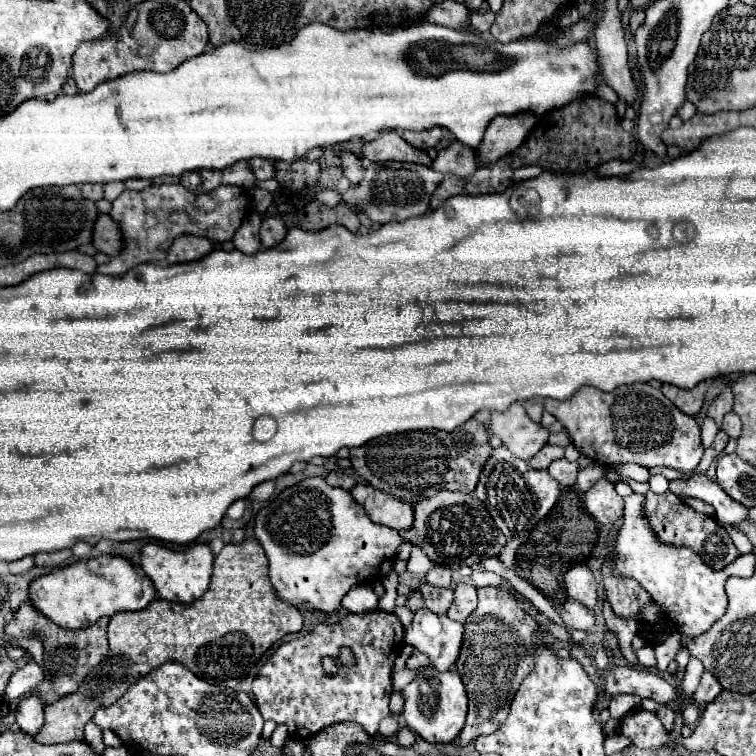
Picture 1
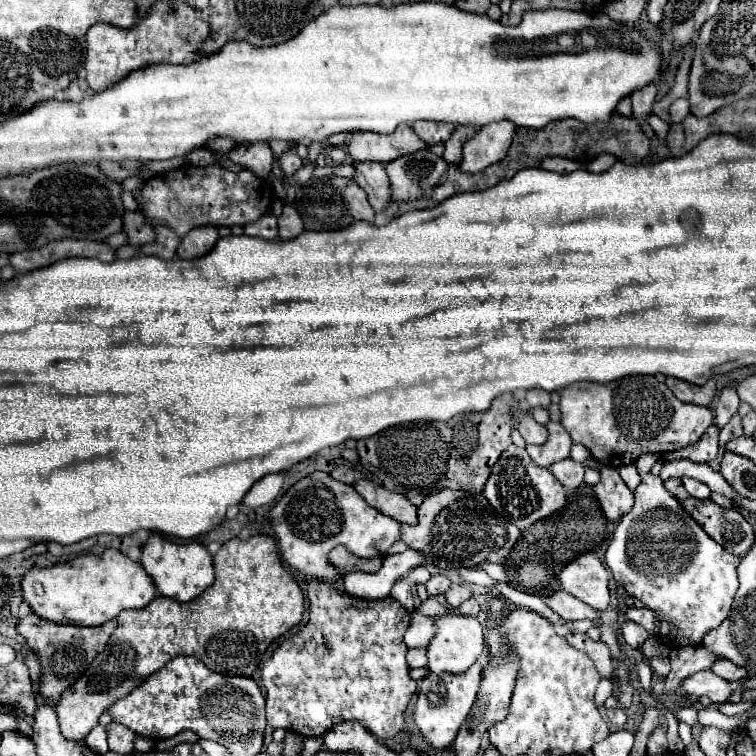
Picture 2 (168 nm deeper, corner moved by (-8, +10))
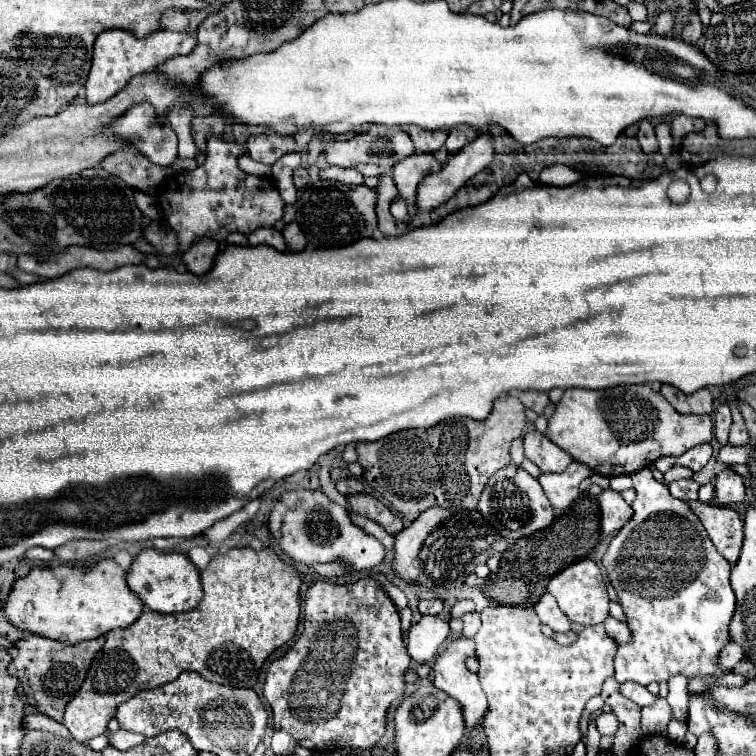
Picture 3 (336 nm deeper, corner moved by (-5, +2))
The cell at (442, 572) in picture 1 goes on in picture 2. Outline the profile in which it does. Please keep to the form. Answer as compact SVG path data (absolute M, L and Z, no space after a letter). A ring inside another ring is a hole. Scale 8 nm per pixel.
M436 574L426 582L426 588L428 588L428 594L442 594L444 590L450 588L450 584L452 584L450 578L446 578L444 574Z

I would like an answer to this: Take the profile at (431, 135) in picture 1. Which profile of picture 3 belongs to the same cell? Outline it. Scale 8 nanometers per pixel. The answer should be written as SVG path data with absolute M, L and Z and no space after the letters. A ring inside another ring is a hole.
M409 126L407 134L411 136L411 140L415 144L415 152L437 152L445 144L445 138L447 138L445 130L427 132L417 126Z

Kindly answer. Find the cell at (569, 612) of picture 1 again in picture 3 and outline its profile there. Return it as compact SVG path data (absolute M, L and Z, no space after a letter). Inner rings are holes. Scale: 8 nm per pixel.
M545 592L545 594L541 596L541 600L535 604L535 612L537 612L539 620L541 620L543 624L547 624L549 628L553 628L555 632L567 632L567 630L571 630L571 622L569 622L569 620L565 618L565 614L559 610L555 598L553 598L549 592Z

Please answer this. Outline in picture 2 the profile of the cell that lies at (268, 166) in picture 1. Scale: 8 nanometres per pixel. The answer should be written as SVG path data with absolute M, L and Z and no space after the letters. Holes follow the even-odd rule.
M288 150L288 152L284 152L280 158L278 158L278 162L280 162L280 168L284 170L284 174L286 176L290 176L290 174L294 174L302 164L302 160L298 158L298 154L296 152L292 152L292 150Z

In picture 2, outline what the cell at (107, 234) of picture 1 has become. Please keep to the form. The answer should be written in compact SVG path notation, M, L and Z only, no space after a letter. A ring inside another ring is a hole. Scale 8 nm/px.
M126 210L124 216L124 232L128 236L128 244L132 246L142 246L146 242L152 242L154 240L154 230L152 230L152 224L140 214L140 212L130 212Z

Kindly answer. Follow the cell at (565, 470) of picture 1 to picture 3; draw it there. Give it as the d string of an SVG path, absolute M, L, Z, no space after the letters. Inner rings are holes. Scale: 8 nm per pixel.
M571 462L569 468L561 474L541 474L537 480L549 498L555 514L561 514L569 504L579 496L579 482L591 474L581 462Z

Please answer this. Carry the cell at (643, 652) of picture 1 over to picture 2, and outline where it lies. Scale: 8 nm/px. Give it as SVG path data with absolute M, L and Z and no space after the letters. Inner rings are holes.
M626 622L622 626L622 636L624 636L626 644L632 646L632 648L640 648L646 642L646 638L648 638L646 630L642 626L638 626L636 622Z

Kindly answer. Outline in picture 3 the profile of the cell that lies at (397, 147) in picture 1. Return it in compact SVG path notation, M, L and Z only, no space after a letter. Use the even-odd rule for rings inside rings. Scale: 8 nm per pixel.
M371 126L367 132L355 134L347 142L329 142L323 148L325 160L331 166L355 168L363 176L381 176L381 174L387 174L397 162L405 160L413 152L415 150L413 150L413 142L411 142L409 134L405 130L401 130L401 128L397 128L397 126L393 126L393 128L387 128L387 126Z

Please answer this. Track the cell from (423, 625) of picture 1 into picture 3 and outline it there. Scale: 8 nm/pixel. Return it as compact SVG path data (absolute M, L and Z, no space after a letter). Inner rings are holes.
M459 638L459 640L453 640L449 642L449 646L437 656L435 664L433 664L433 678L435 678L435 686L439 690L443 690L447 696L451 696L453 700L457 700L463 708L463 718L465 718L465 728L469 730L467 732L467 738L469 738L469 746L477 752L483 752L487 750L487 736L483 732L483 718L485 718L485 712L487 712L487 698L485 698L485 692L479 684L479 678L477 674L469 672L467 666L465 666L465 660L469 656L475 654L475 642L469 638Z

